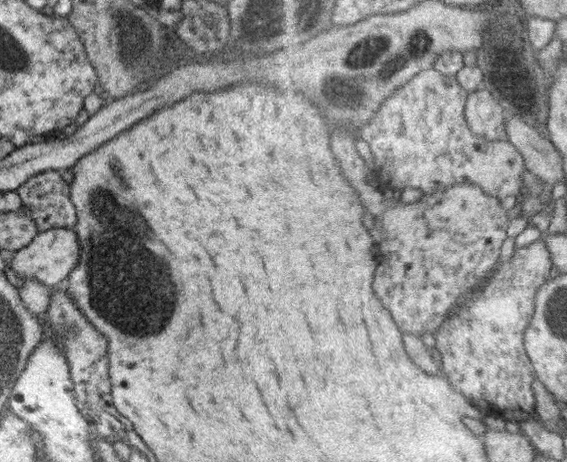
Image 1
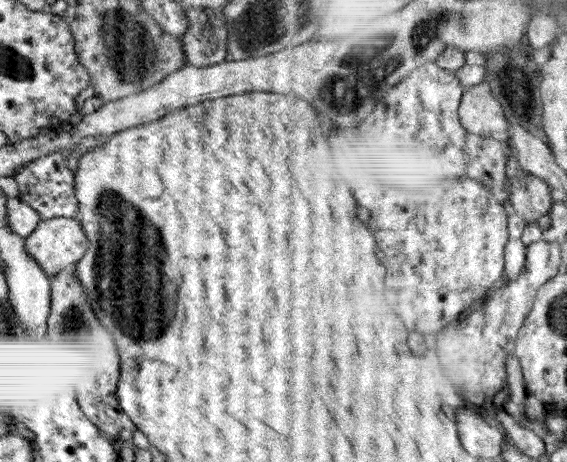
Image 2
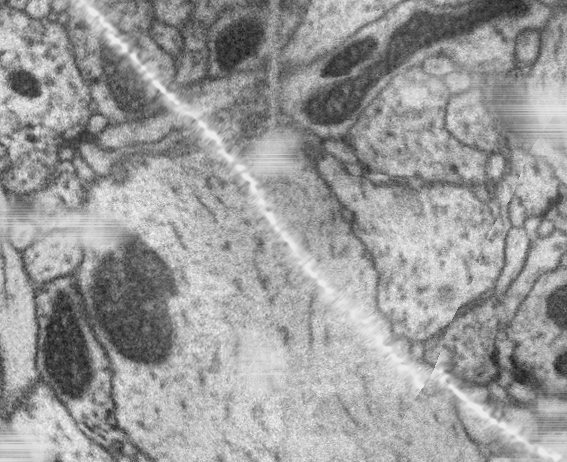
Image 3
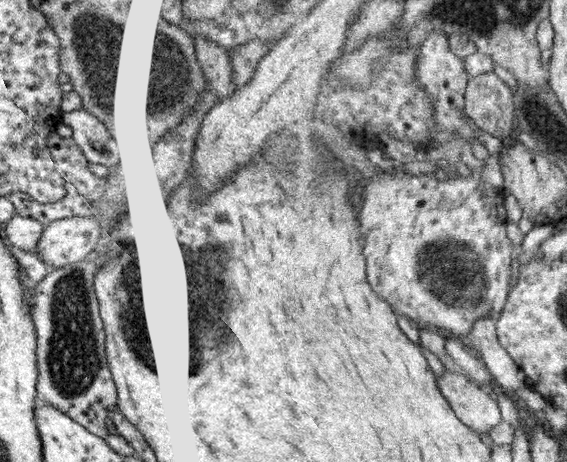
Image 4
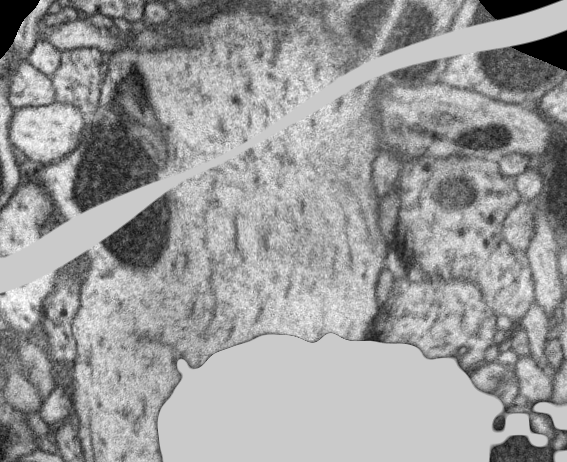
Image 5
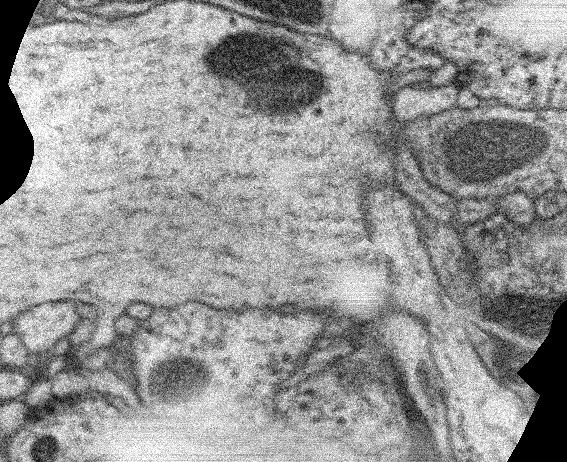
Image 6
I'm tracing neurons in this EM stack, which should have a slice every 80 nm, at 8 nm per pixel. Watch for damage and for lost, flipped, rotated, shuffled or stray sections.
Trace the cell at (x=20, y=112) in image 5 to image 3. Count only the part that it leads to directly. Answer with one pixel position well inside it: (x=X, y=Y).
(x=52, y=257)

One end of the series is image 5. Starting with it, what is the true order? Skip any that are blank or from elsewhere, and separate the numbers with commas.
5, 1, 2, 3, 6, 4

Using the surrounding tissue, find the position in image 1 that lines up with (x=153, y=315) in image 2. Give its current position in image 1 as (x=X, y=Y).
(x=154, y=316)

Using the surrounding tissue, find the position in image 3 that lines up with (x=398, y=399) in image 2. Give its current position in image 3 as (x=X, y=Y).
(x=393, y=408)

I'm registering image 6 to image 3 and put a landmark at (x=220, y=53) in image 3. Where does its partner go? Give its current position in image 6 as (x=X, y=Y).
(x=463, y=253)

